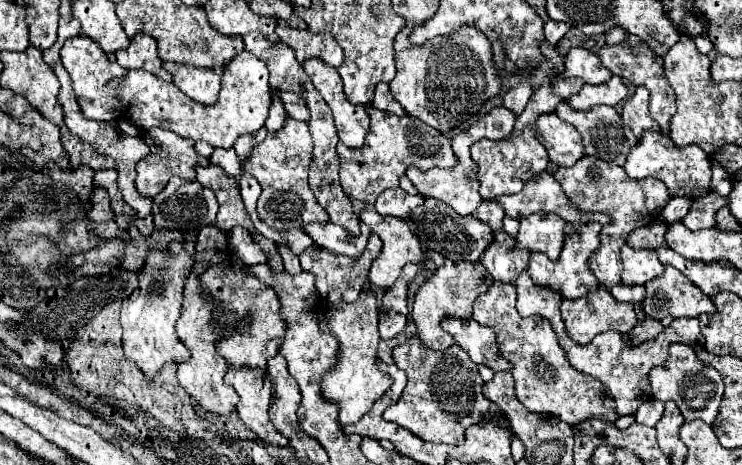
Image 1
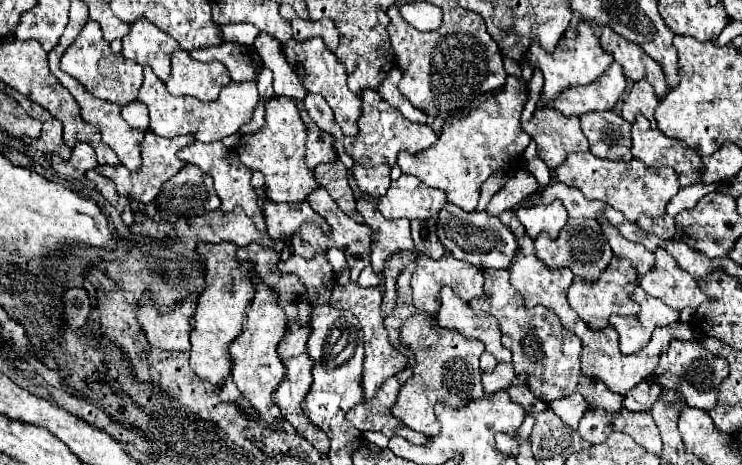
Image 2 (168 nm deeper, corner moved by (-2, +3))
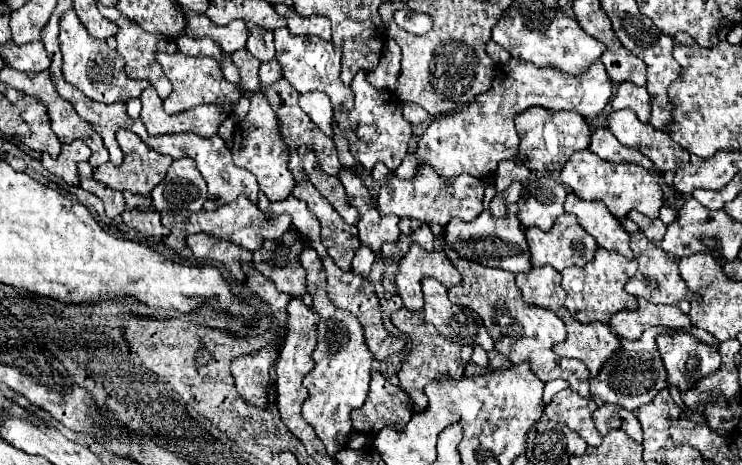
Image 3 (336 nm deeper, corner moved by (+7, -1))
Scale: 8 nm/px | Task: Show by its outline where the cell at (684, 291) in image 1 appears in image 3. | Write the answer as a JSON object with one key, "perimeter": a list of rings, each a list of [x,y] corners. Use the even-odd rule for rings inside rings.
{"perimeter":[[[641,230],[631,236],[631,250],[635,254],[635,260],[639,264],[639,268],[625,284],[625,290],[629,294],[641,296],[641,298],[645,298],[649,302],[657,302],[657,304],[659,302],[661,304],[679,304],[681,300],[691,300],[693,298],[693,292],[685,286],[685,280],[679,276],[679,270],[677,270],[679,260],[673,258],[673,254],[667,254],[657,244],[649,242]]]}

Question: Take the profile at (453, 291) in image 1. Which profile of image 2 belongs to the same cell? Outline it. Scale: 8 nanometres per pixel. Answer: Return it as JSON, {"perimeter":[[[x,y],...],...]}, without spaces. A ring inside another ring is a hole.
{"perimeter":[[[444,254],[440,260],[432,260],[432,258],[418,258],[416,262],[416,272],[412,276],[412,298],[414,298],[414,306],[418,312],[426,312],[432,318],[436,318],[438,310],[440,310],[440,290],[444,286],[450,286],[464,302],[470,302],[474,298],[482,296],[482,284],[484,284],[484,274],[480,268],[470,266],[464,260],[456,260],[452,258],[452,254]]]}

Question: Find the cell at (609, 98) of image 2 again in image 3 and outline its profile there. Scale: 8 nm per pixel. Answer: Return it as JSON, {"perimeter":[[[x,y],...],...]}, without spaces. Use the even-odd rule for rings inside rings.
{"perimeter":[[[511,58],[505,64],[497,64],[493,86],[487,92],[479,94],[457,114],[437,116],[419,140],[417,150],[405,156],[395,174],[403,180],[413,178],[417,172],[417,160],[423,158],[445,180],[453,180],[463,172],[475,178],[485,178],[497,170],[499,160],[517,154],[520,140],[514,125],[515,114],[521,114],[531,106],[543,106],[551,110],[573,110],[589,120],[603,112],[611,100],[611,90],[613,86],[601,60],[593,62],[583,74],[571,76],[557,68],[539,68],[533,62]]]}

